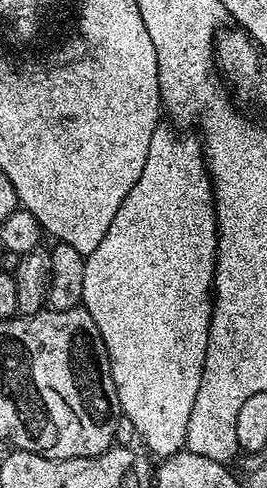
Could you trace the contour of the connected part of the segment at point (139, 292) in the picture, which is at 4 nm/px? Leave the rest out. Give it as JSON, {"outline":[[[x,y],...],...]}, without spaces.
{"outline":[[[161,125],[154,129],[154,137],[150,137],[150,153],[146,153],[146,165],[142,165],[142,177],[138,177],[138,181],[134,181],[134,189],[126,193],[126,201],[118,205],[118,213],[114,213],[114,221],[110,221],[110,229],[106,229],[106,237],[102,237],[98,249],[94,249],[94,253],[85,258],[82,277],[82,305],[88,310],[90,317],[94,317],[98,333],[102,333],[121,412],[130,417],[130,421],[134,421],[139,442],[144,442],[149,447],[147,450],[153,456],[160,455],[159,457],[176,455],[186,447],[186,425],[190,425],[190,409],[194,409],[194,397],[198,397],[198,385],[202,385],[208,330],[212,320],[212,282],[216,272],[216,198],[212,192],[208,164],[204,162],[204,144],[195,134],[183,135],[182,132],[175,131],[180,129],[172,127]]]}

